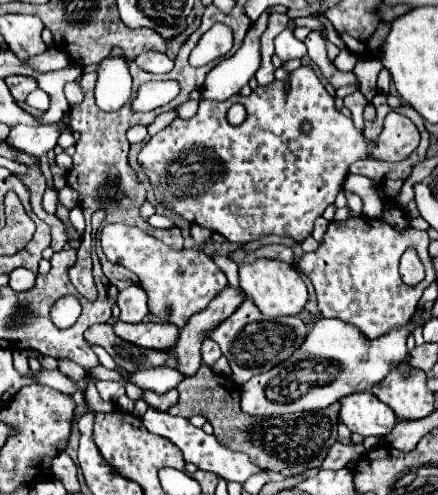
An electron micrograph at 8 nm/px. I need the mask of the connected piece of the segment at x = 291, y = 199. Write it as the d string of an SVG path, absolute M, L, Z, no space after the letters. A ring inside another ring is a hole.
M299 67L299 69L291 71L287 83L289 83L289 93L287 93L287 95L285 95L285 83L279 81L279 79L275 79L273 83L269 83L269 85L265 85L265 87L257 87L249 97L233 95L233 97L227 99L227 101L201 101L201 103L199 103L199 111L197 111L195 117L191 117L189 121L185 121L185 119L175 119L175 121L173 121L171 125L167 125L163 131L159 131L157 135L153 135L153 137L145 143L145 147L141 149L141 153L139 153L137 159L139 159L139 165L141 165L143 173L149 177L151 187L155 189L155 199L157 199L157 203L161 203L167 211L173 211L175 215L183 217L185 221L189 221L189 223L193 223L193 225L201 225L201 227L207 227L207 229L211 229L211 231L221 233L227 241L237 243L237 245L243 245L243 243L247 243L247 241L259 239L259 237L269 235L269 233L275 233L275 235L289 235L289 237L293 237L293 239L297 239L297 241L303 241L303 239L313 231L313 221L315 221L319 215L323 215L323 211L325 211L327 205L331 205L331 203L335 201L335 197L337 197L337 193L339 193L339 189L341 189L341 185L343 185L343 179L345 179L345 175L347 175L351 163L355 163L357 159L367 157L367 153L371 153L373 157L379 157L379 159L383 159L383 161L393 161L393 163L397 163L397 161L403 161L405 157L409 157L409 155L417 149L417 145L419 145L419 129L415 127L415 123L413 123L409 117L405 117L405 115L401 115L401 113L397 113L397 111L391 111L391 113L385 117L385 125L383 125L383 133L381 133L379 141L377 141L373 147L369 147L369 145L367 145L367 139L363 137L361 131L355 129L353 121L335 109L333 97L325 91L323 83L319 81L319 77L313 73L311 67ZM233 103L243 103L245 109L247 109L247 119L245 119L245 123L241 123L239 127L231 127L231 125L227 123L227 119L225 119L227 109L229 109ZM305 119L311 121L311 133L309 133L309 135L303 135L303 131L301 131L301 123L303 123Z

